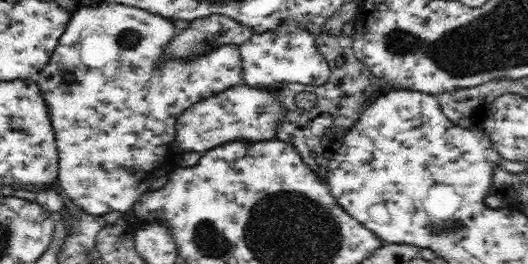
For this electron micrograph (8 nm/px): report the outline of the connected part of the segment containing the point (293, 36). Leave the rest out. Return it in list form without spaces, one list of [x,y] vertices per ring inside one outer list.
[[[289,20],[287,24],[277,26],[275,30],[263,32],[255,36],[252,34],[243,42],[240,47],[241,65],[243,65],[243,81],[247,85],[261,90],[270,90],[278,82],[287,81],[291,83],[299,83],[303,85],[321,86],[326,83],[330,77],[330,66],[328,60],[316,49],[315,34],[311,34],[302,24]]]

